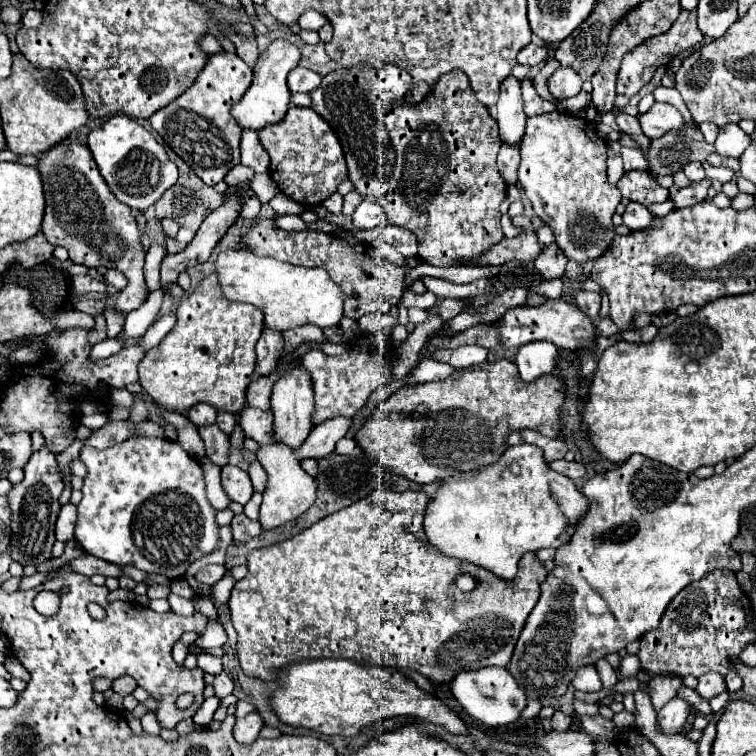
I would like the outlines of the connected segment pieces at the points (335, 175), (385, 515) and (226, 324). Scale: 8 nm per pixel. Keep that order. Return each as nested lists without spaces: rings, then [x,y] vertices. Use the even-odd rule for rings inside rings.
[[[291,107],[279,125],[259,131],[259,141],[271,157],[269,177],[293,201],[305,207],[321,205],[347,179],[341,143],[329,123],[311,107]]]
[[[377,489],[371,495],[367,495],[365,499],[359,499],[357,503],[327,515],[325,519],[321,519],[317,525],[311,525],[309,529],[305,529],[303,533],[295,535],[293,539],[287,539],[283,543],[271,545],[267,549],[257,549],[251,551],[247,555],[247,569],[249,573],[237,581],[233,585],[231,591],[231,599],[229,599],[229,611],[231,611],[231,621],[233,627],[239,633],[239,641],[237,641],[237,655],[241,661],[241,669],[249,675],[249,677],[257,677],[263,681],[275,681],[275,669],[305,661],[305,659],[353,659],[355,663],[361,665],[381,665],[381,667],[391,667],[391,669],[401,669],[401,667],[409,667],[419,671],[421,675],[425,675],[427,679],[435,681],[435,683],[451,683],[453,677],[459,671],[469,671],[469,669],[481,669],[487,665],[497,665],[497,667],[507,667],[517,637],[529,617],[529,613],[533,611],[539,593],[541,593],[541,583],[547,577],[547,569],[545,565],[537,559],[535,553],[529,553],[521,559],[519,563],[519,573],[515,579],[507,581],[507,579],[499,579],[497,575],[493,575],[491,571],[477,567],[469,561],[461,561],[455,557],[447,557],[443,553],[439,553],[425,537],[423,531],[423,515],[425,509],[429,505],[431,497],[427,497],[423,491],[405,491],[405,493],[395,493],[395,491],[387,491],[387,489]],[[469,573],[475,579],[475,589],[473,591],[461,591],[455,585],[457,575]]]
[[[209,275],[199,287],[187,295],[177,309],[175,327],[163,337],[163,341],[149,349],[139,367],[139,383],[149,397],[167,411],[187,411],[195,403],[209,403],[219,411],[237,415],[245,407],[245,391],[251,383],[255,369],[255,343],[263,331],[263,315],[253,305],[229,303],[223,299],[217,277]]]

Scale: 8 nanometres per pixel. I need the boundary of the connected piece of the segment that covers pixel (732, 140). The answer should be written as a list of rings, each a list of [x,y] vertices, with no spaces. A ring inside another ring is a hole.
[[[725,125],[719,129],[715,151],[723,157],[741,157],[751,145],[751,135],[747,135],[739,125]]]

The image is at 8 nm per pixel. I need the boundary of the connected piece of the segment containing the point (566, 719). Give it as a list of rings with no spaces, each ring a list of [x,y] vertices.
[[[555,711],[553,717],[551,717],[551,729],[553,731],[567,731],[571,725],[571,717],[561,713],[561,711]]]

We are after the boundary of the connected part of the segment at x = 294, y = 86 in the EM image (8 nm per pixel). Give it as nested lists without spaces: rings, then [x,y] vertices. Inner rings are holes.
[[[295,67],[287,77],[287,87],[291,93],[309,93],[315,87],[319,87],[319,83],[321,83],[321,75],[305,67]]]

